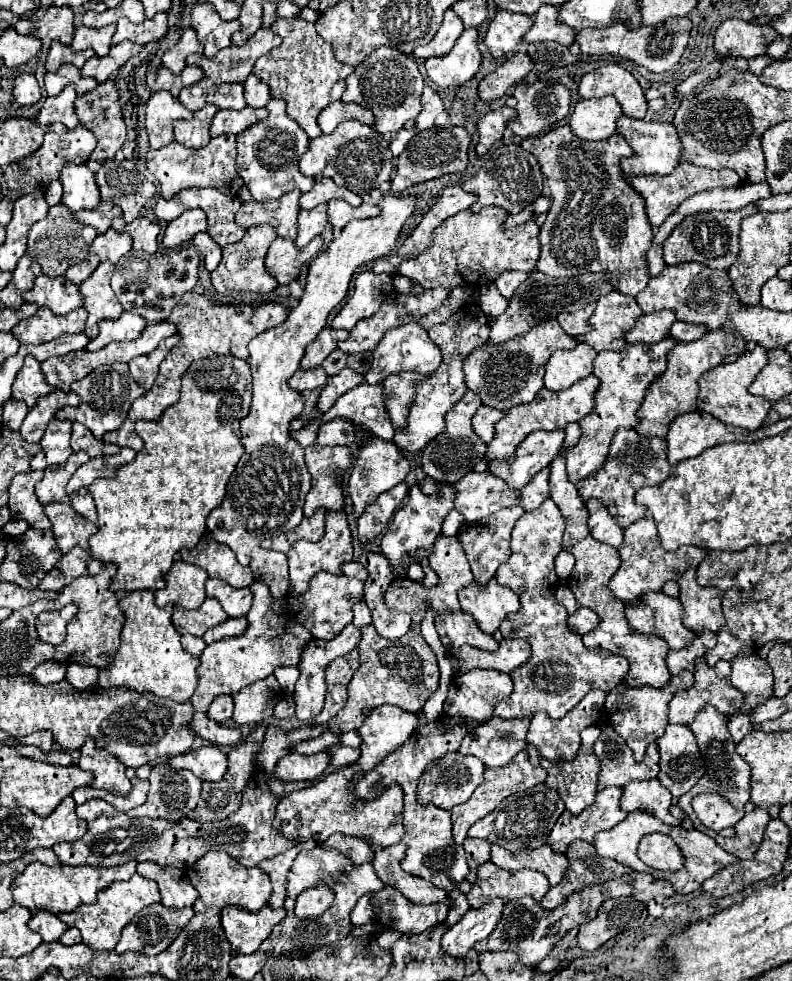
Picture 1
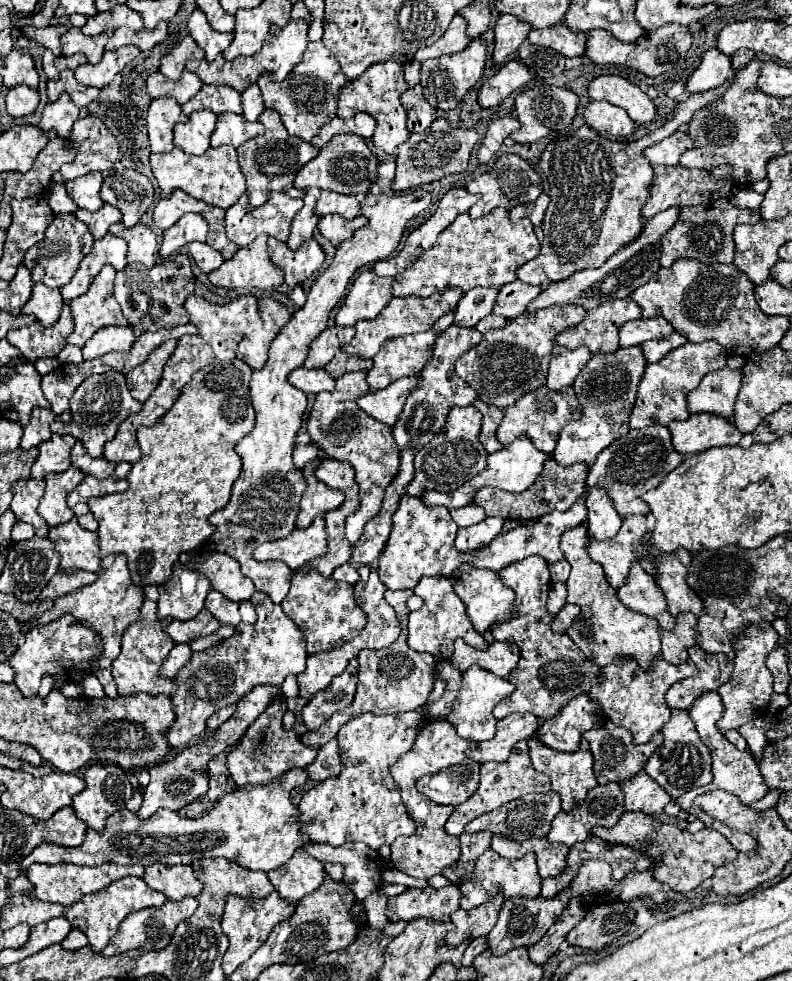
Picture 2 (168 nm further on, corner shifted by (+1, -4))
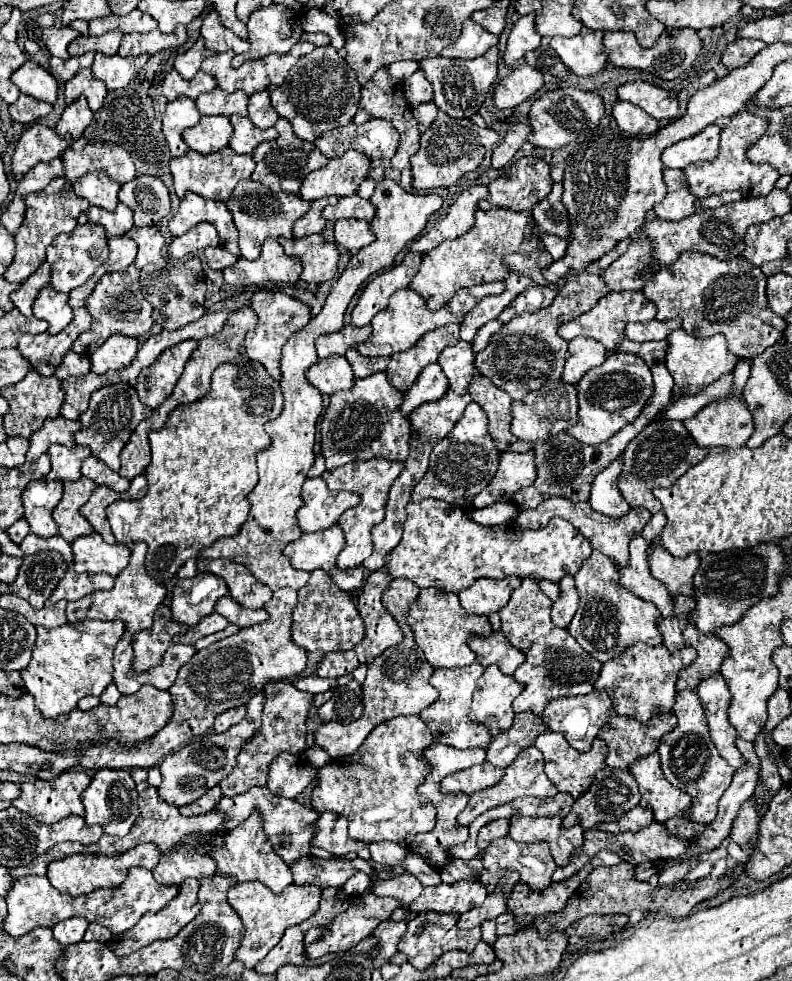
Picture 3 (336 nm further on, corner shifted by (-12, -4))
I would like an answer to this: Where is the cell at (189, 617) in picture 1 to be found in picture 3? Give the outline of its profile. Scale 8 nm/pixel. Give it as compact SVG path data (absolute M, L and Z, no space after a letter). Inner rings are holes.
M211 613L207 615L205 619L201 619L195 627L189 627L187 633L183 635L175 635L173 637L173 643L187 643L187 645L193 645L197 639L205 637L205 635L211 635L211 633L217 633L221 629L225 629L229 625L229 621L219 615L219 613Z

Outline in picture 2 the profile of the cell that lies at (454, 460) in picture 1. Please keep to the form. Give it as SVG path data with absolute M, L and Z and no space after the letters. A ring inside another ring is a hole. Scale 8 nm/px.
M454 405L446 417L446 425L444 425L444 437L446 439L434 439L432 443L428 443L416 457L416 475L414 479L406 485L406 495L412 497L420 497L424 491L456 491L458 487L462 487L466 481L470 481L472 477L476 477L480 471L484 471L486 467L486 449L482 447L482 443L478 441L478 433L480 433L480 423L482 423L482 415L474 405L466 405L466 407L458 407Z

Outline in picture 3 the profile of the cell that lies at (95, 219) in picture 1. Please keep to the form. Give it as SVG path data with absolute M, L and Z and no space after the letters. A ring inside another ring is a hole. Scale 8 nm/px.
M119 203L113 213L109 213L101 207L89 207L87 215L89 215L89 223L99 223L105 227L107 237L125 235L125 231L129 231L133 227L133 211L123 203Z

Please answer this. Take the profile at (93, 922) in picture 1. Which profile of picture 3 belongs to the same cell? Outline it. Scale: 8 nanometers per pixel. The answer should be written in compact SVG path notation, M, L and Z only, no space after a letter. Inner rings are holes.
M131 867L127 879L115 889L97 889L89 895L79 897L59 893L51 887L47 877L21 877L13 883L13 891L7 895L7 917L3 921L3 929L13 937L21 937L35 927L53 927L55 923L65 921L69 917L83 917L87 921L95 921L107 927L113 935L121 935L131 929L141 919L141 915L149 911L161 911L175 897L177 887L165 887L157 883L151 871L141 867Z

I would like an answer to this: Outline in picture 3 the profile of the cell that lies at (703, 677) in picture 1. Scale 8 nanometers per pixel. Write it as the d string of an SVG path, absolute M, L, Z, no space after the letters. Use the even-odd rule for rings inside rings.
M691 623L683 631L685 641L697 649L697 659L689 667L685 667L677 681L677 691L695 691L697 683L709 675L717 675L721 671L721 663L729 657L729 647L715 635L705 635L697 631Z

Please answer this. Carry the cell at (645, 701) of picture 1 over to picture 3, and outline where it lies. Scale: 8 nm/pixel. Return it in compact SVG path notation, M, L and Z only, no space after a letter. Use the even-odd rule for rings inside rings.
M635 643L633 647L625 649L623 655L603 665L601 677L597 679L595 689L609 693L613 709L619 715L629 715L639 723L649 723L653 715L663 715L673 711L673 699L677 695L677 689L675 689L677 673L689 667L693 659L697 659L697 653L691 645L677 651L677 655L671 655L663 645L649 647L645 643Z

